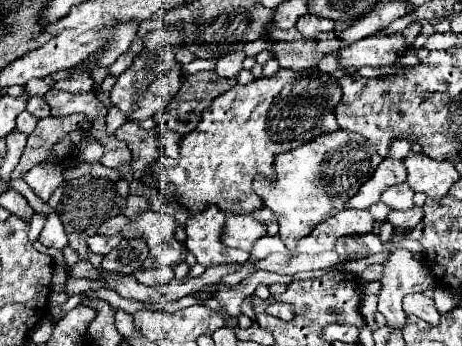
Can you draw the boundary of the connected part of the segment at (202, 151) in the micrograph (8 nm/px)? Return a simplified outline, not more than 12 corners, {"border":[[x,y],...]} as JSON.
{"border":[[328,74],[236,84],[158,158],[190,214],[264,206],[274,154],[338,130]]}

